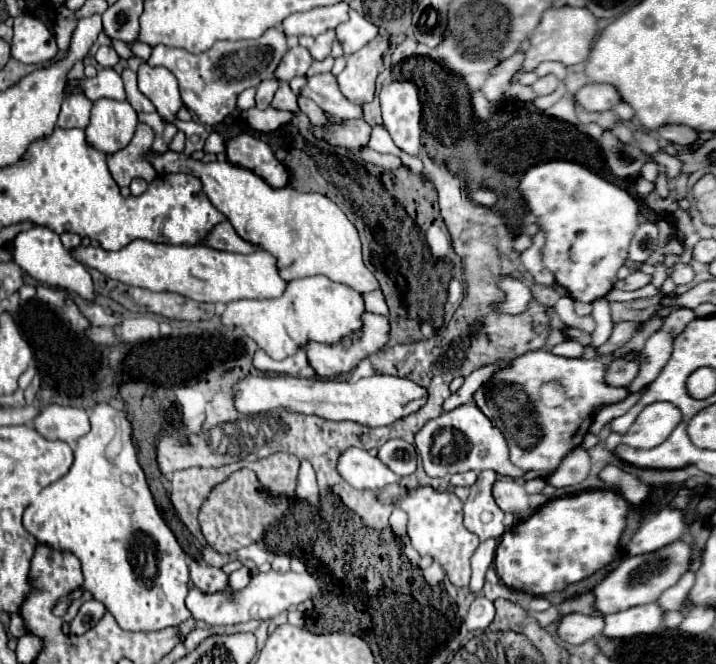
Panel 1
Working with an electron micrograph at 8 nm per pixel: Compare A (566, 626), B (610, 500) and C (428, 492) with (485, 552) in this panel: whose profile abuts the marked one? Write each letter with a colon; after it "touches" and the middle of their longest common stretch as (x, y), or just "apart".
A: apart
B: touches (495, 552)
C: touches (470, 564)

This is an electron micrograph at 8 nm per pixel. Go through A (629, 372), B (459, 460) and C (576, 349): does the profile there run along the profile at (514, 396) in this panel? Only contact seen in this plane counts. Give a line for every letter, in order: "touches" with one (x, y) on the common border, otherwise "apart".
A: touches (610, 384)
B: touches (503, 436)
C: touches (563, 356)

